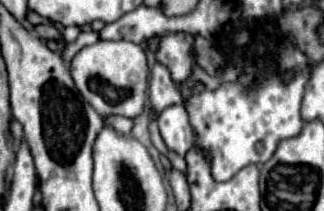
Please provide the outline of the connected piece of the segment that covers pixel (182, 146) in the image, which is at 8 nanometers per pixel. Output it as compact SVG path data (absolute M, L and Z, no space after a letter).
M172 105L164 109L158 117L160 135L166 143L166 147L180 157L184 157L194 147L194 135L188 123L188 113L182 105Z

